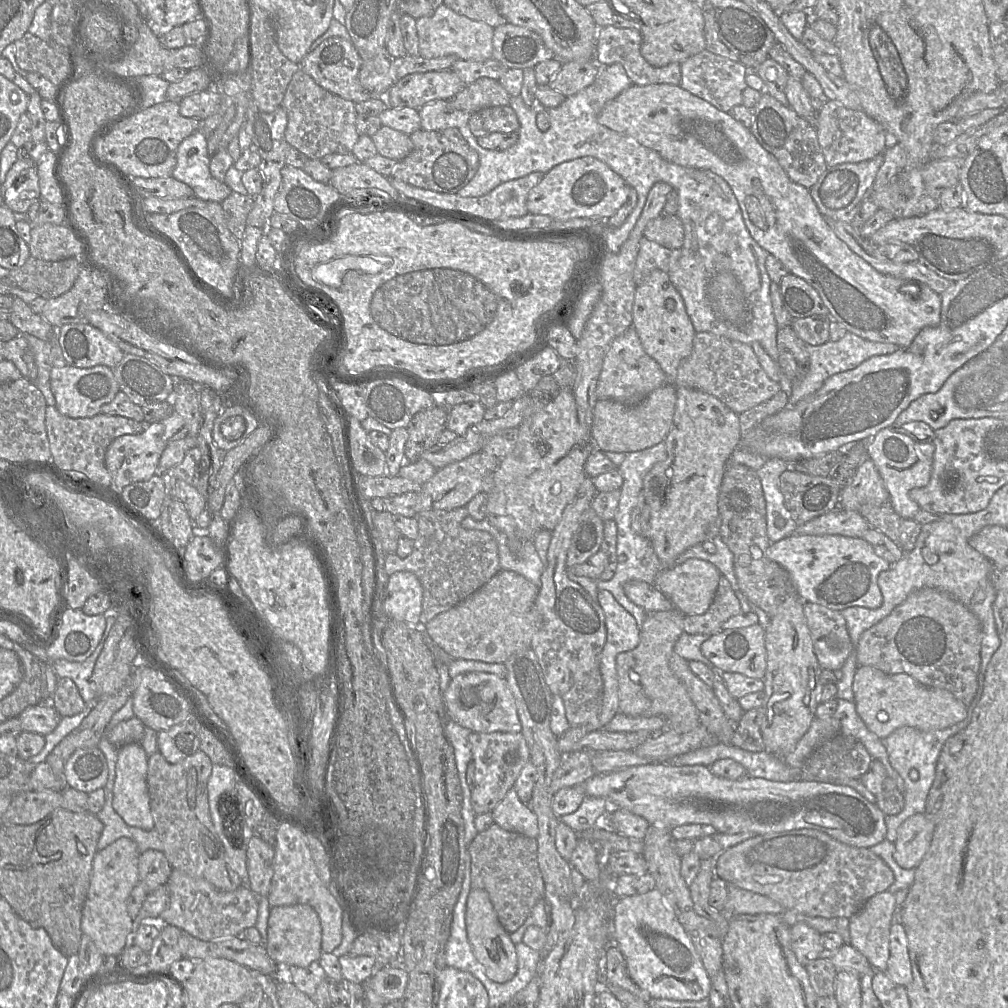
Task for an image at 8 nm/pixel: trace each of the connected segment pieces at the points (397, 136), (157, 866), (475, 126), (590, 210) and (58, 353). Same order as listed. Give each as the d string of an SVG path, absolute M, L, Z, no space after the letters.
M382 126L372 137L377 153L401 161L413 150L410 136L393 128Z
M149 849L138 860L139 881L147 893L167 883L173 870L162 851Z
M508 106L488 107L472 113L468 127L475 138L491 133L513 133L519 129L514 110Z
M585 156L563 162L532 188L527 197L528 213L547 215L559 221L573 218L609 219L626 202L629 188L625 180L604 162Z
M54 328L54 335L49 340L41 340L30 334L22 335L28 341L38 368L38 375L33 382L44 395L47 405L56 406L50 374L53 368L67 365L59 345L59 328Z

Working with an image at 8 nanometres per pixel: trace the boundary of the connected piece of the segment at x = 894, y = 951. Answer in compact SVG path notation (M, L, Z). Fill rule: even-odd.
M899 920L892 923L889 938L889 958L886 973L892 982L906 988L913 979L912 967L908 953L906 930Z

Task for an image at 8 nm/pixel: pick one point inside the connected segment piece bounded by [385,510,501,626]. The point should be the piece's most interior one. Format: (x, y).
(451, 562)

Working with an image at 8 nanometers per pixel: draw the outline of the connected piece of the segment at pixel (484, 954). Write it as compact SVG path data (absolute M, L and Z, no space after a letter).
M471 888L467 898L465 922L472 951L484 967L486 975L497 983L510 981L518 969L516 945L511 940L510 933L499 922L489 894L484 889Z

